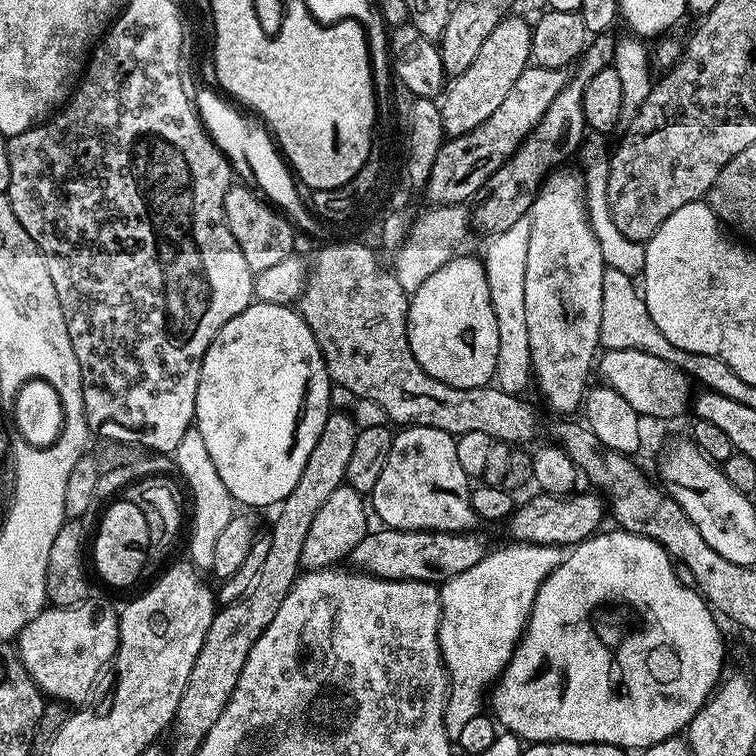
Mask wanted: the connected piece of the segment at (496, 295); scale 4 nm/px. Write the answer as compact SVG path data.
M531 219L514 222L510 230L493 232L484 244L482 263L490 286L490 298L498 322L498 362L495 387L511 396L520 396L533 383L530 333L526 331L526 250L530 247Z

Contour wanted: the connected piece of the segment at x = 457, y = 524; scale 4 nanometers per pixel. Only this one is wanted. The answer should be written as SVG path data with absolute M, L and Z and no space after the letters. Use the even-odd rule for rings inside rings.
M404 426L393 435L390 458L370 494L370 508L386 528L423 532L467 532L477 527L470 506L470 478L458 463L456 437L430 426Z

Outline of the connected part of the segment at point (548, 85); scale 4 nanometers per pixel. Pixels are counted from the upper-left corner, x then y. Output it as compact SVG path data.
M530 66L518 74L518 82L514 82L505 100L498 105L498 110L494 110L494 114L490 114L482 126L474 126L470 134L445 139L426 185L427 203L432 206L460 206L465 203L463 200L471 201L480 187L518 151L521 142L535 130L536 123L542 114L546 114L550 102L568 85L569 79L569 73L562 68Z

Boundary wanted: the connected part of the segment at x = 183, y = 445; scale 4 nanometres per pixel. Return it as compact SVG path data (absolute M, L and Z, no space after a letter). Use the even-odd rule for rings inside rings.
M194 426L188 428L186 434L182 434L182 442L178 442L174 453L174 468L184 475L184 480L192 491L192 541L188 544L188 552L192 555L189 556L191 563L200 570L211 569L214 562L214 542L218 542L226 522L232 520L234 501L222 478L218 478L218 470L214 470L214 461L206 450L206 442Z

